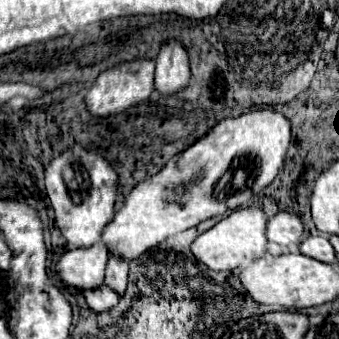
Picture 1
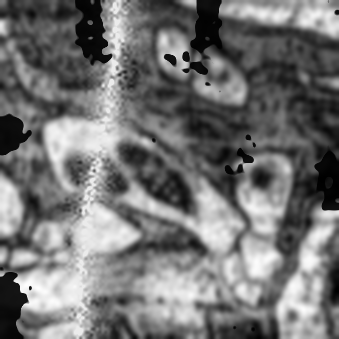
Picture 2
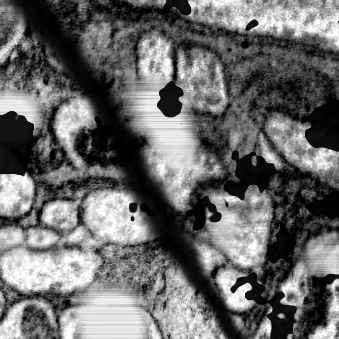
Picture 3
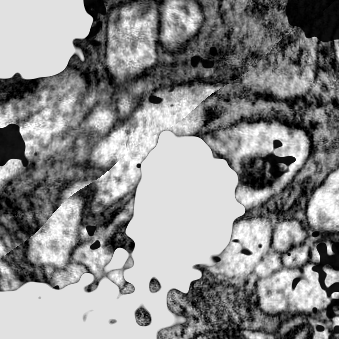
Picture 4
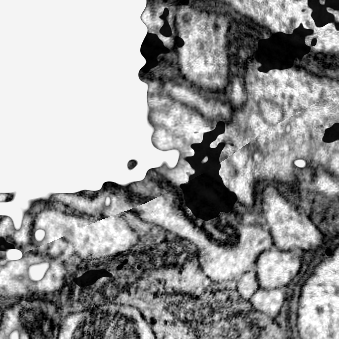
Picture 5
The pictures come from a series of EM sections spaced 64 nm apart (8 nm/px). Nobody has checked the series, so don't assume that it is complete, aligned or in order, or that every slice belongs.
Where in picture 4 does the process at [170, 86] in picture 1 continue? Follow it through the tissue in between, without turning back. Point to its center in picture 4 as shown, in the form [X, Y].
[180, 15]

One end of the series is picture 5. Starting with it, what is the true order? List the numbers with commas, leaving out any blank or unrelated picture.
5, 4, 3, 2, 1

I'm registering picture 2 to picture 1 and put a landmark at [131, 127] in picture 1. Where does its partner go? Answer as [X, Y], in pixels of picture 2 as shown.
[210, 126]

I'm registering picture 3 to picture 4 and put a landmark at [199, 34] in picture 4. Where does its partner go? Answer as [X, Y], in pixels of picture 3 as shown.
[136, 55]

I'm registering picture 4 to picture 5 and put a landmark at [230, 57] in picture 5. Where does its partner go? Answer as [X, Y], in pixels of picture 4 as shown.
[106, 40]

